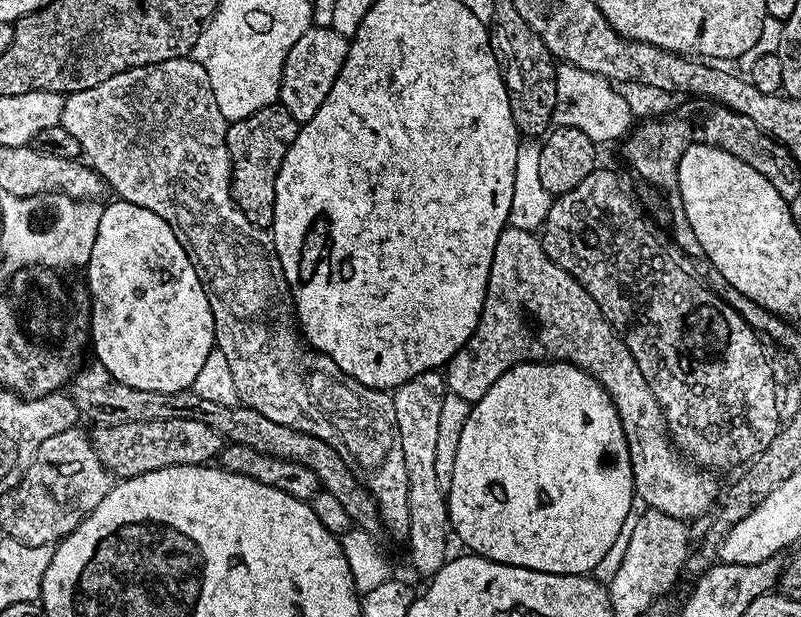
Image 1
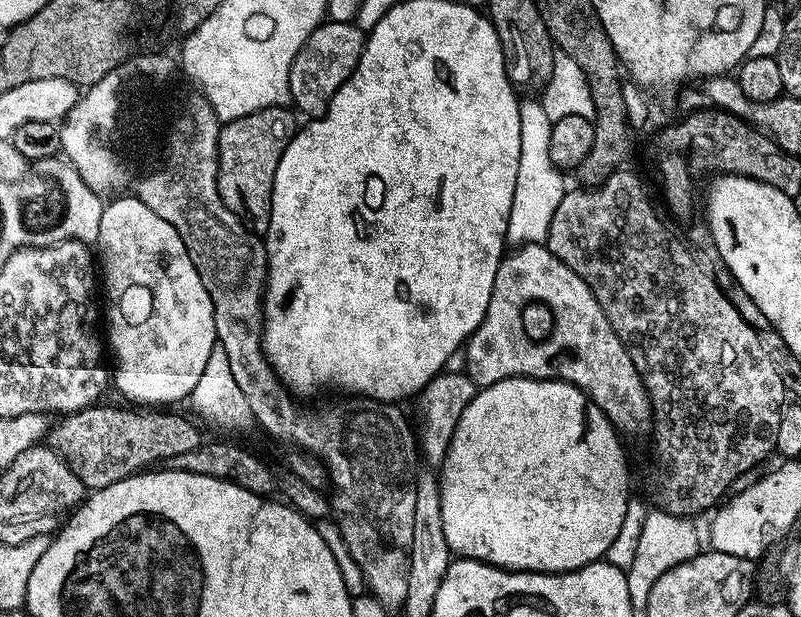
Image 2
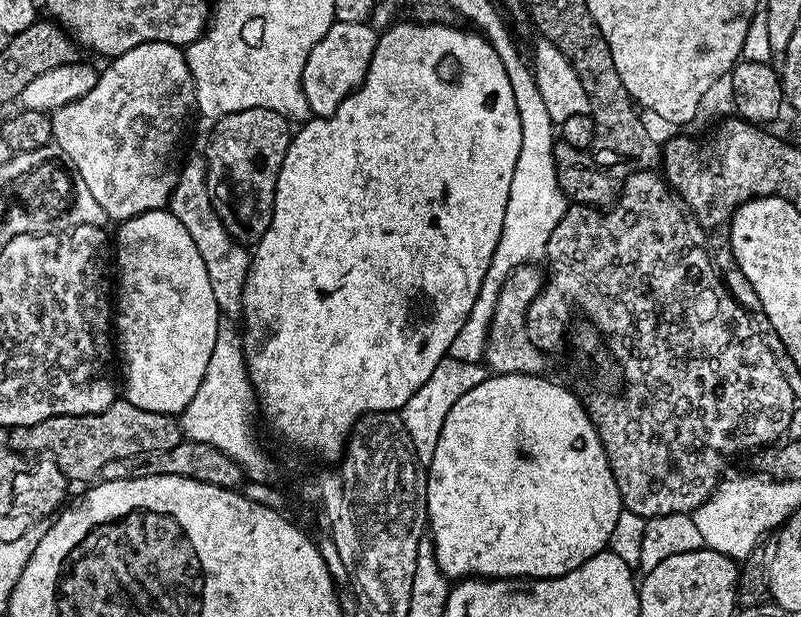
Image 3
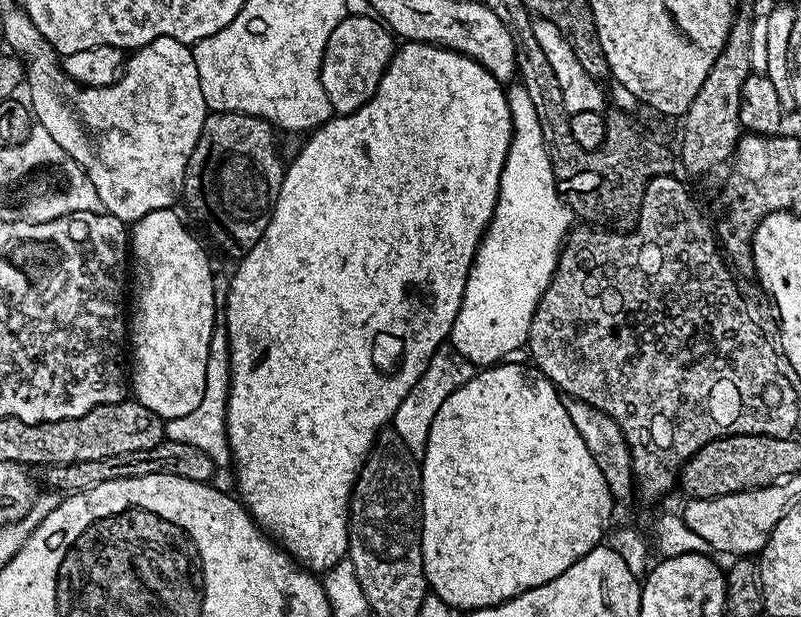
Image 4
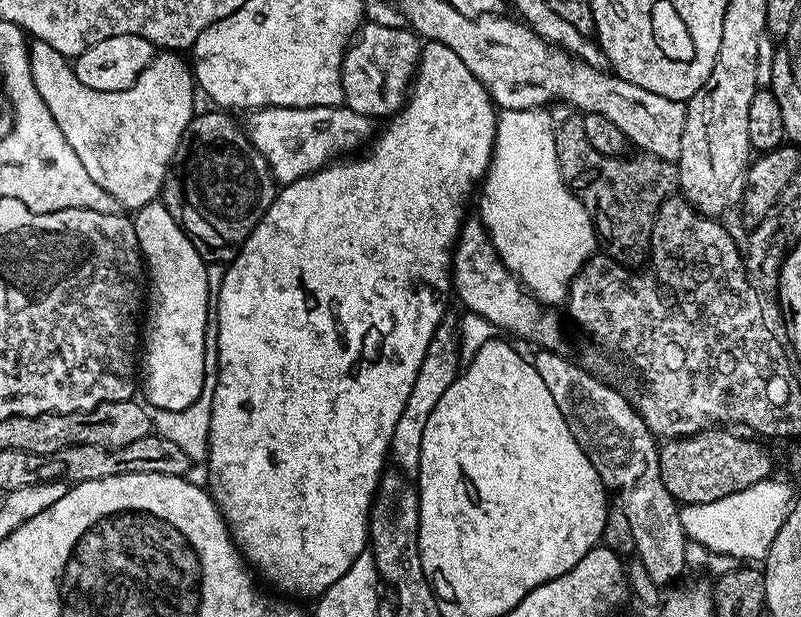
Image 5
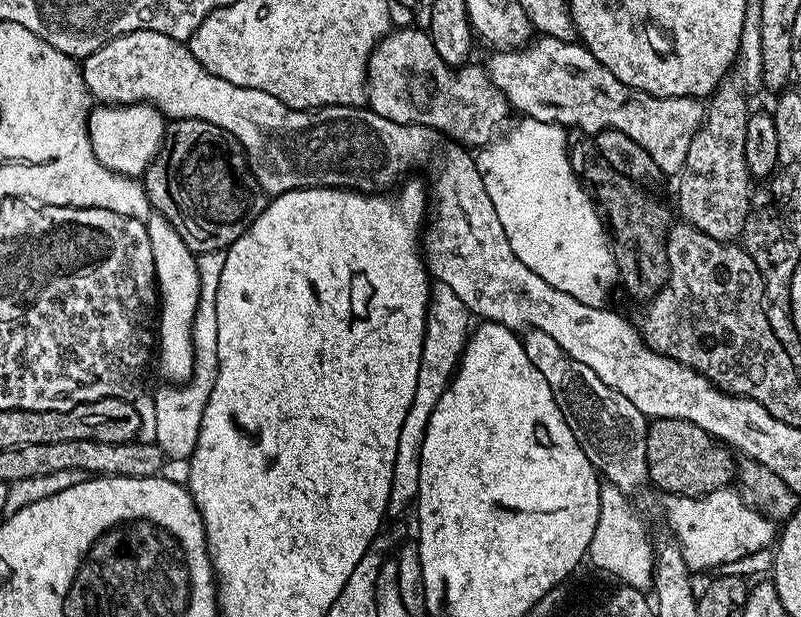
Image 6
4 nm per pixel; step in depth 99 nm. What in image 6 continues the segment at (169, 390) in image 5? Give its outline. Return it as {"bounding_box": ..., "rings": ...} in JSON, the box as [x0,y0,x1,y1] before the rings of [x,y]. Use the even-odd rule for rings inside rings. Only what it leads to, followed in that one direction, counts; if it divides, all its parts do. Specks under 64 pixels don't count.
{"bounding_box":[146,213,200,384],"rings":[[[151,213],[146,219],[150,248],[154,255],[158,297],[157,349],[161,372],[171,383],[181,384],[192,376],[192,326],[200,294],[200,276],[195,253],[163,216]]]}

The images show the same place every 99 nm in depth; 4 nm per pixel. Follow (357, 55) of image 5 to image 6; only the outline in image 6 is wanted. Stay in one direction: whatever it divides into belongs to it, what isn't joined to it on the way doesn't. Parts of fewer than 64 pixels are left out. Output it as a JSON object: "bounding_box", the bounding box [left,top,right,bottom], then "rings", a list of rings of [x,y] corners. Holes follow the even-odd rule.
{"bounding_box":[366,26,510,150],"rings":[[[415,26],[397,27],[389,31],[383,40],[379,41],[372,56],[368,59],[368,78],[366,81],[366,104],[374,114],[382,114],[382,118],[390,118],[390,122],[403,124],[421,124],[432,128],[437,134],[444,132],[453,136],[455,143],[479,150],[492,143],[496,127],[510,113],[508,99],[494,86],[483,67],[475,68],[472,62],[465,63],[455,70],[453,65],[445,62],[436,49],[436,41],[427,31]]]}

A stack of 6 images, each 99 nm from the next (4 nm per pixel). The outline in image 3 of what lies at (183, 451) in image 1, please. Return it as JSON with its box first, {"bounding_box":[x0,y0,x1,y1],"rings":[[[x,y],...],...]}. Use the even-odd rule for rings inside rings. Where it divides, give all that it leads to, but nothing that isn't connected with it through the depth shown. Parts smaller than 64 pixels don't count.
{"bounding_box":[7,398,182,482],"rings":[[[117,398],[112,405],[101,412],[91,412],[85,416],[55,416],[46,418],[42,422],[31,426],[13,428],[7,433],[11,451],[21,454],[39,454],[41,457],[53,460],[67,476],[69,481],[88,480],[92,482],[99,477],[102,466],[106,462],[114,462],[118,458],[134,458],[138,454],[150,454],[158,450],[174,450],[182,439],[179,419],[175,415],[154,413],[151,410],[142,410],[134,406],[125,398]]]}

